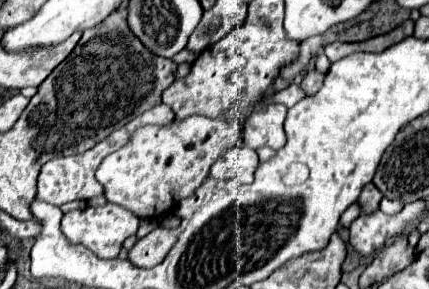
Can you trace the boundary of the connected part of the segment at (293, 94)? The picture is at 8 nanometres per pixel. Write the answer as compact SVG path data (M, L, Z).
M291 84L289 88L285 88L285 90L281 90L281 92L273 92L271 96L267 96L263 102L261 102L261 106L265 106L265 104L269 104L269 102L277 102L277 104L285 104L287 108L291 108L291 106L295 106L299 100L303 100L305 98L305 92L297 86L297 84Z

